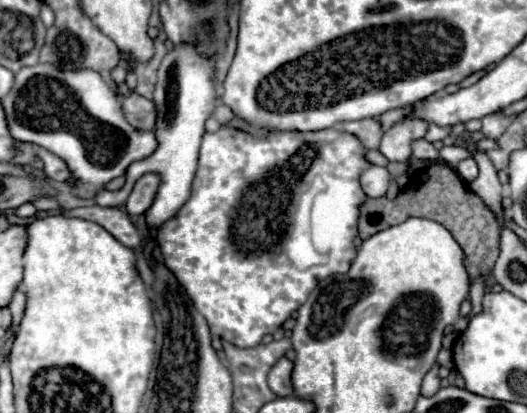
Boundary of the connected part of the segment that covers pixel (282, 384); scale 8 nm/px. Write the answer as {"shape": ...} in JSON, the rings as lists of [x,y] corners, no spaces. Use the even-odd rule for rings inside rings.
{"shape":[[[280,357],[278,363],[270,369],[268,373],[268,385],[278,397],[288,397],[292,395],[292,385],[290,385],[290,373],[292,373],[294,363],[288,357]]]}

